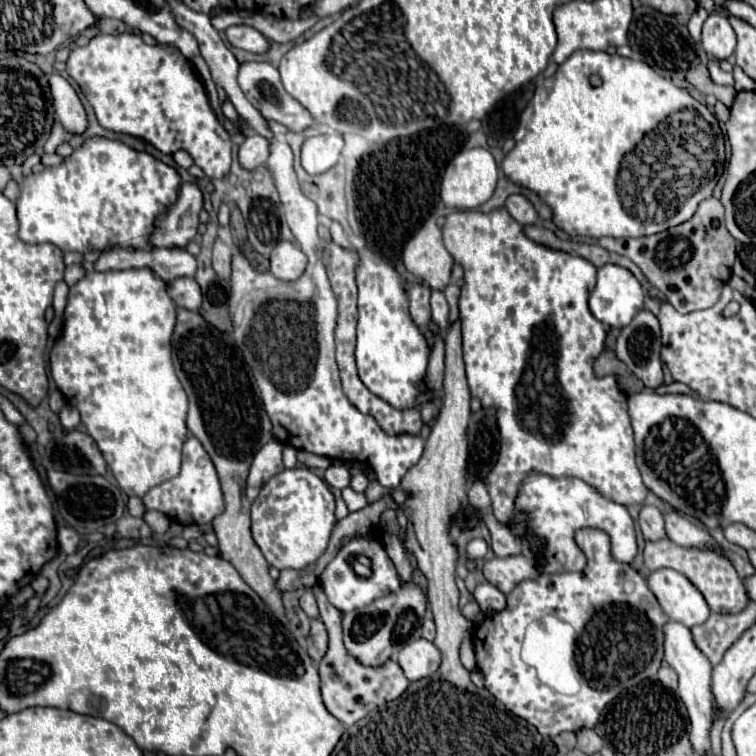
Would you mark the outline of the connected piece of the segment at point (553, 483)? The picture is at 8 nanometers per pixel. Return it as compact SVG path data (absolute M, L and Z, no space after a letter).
M532 473L520 489L516 507L526 509L530 513L530 517L532 517L530 529L536 535L540 535L542 539L546 539L546 559L554 561L554 563L550 563L550 567L546 567L548 571L564 573L564 571L582 571L584 569L586 557L574 543L574 533L580 527L598 527L598 529L606 531L612 539L612 557L616 561L630 563L638 553L634 523L632 523L632 517L626 511L626 507L602 497L600 493L596 493L590 485L586 485L580 479L572 479L572 477L552 479L548 475Z

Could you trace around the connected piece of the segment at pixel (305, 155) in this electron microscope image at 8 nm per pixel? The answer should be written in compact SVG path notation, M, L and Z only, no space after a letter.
M324 133L310 137L302 145L302 167L310 175L320 175L338 163L344 139L340 133Z

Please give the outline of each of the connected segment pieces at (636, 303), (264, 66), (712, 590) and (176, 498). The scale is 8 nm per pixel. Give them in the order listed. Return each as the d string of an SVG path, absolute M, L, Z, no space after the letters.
M604 265L598 269L598 281L588 303L598 321L622 329L638 311L642 311L644 289L628 269Z
M244 61L240 63L240 71L238 71L238 85L244 91L246 99L270 121L282 123L284 127L292 129L292 131L302 131L310 125L314 125L314 119L310 117L310 113L298 103L294 101L282 87L280 77L278 77L278 69L270 63L260 63L260 61Z
M658 539L658 541L646 541L644 545L644 565L648 571L658 569L674 569L690 579L690 583L704 595L706 603L714 613L738 613L746 607L748 595L744 581L738 577L734 565L716 551L704 551L696 547L680 547L672 543L670 539Z
M188 437L184 441L182 471L174 479L152 487L142 497L142 501L148 509L156 509L156 511L168 515L172 521L178 521L182 525L212 523L214 517L224 511L224 499L222 499L222 491L220 491L220 483L218 483L214 463L210 461L208 453L204 451L202 443L196 437Z

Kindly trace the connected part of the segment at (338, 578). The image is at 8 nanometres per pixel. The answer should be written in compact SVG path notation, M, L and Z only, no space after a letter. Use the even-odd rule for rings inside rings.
M376 533L368 535L368 537L356 537L352 539L350 543L346 543L340 553L326 565L326 569L322 571L320 575L320 585L324 587L324 593L328 597L328 601L340 609L342 613L348 613L348 611L354 611L354 609L360 609L360 607L366 607L368 603L372 603L376 597L382 597L390 591L396 591L400 587L400 577L392 565L392 561L388 559L384 547L382 547L382 541L378 539ZM368 559L370 563L370 575L364 577L364 575L358 575L354 571L354 563Z

